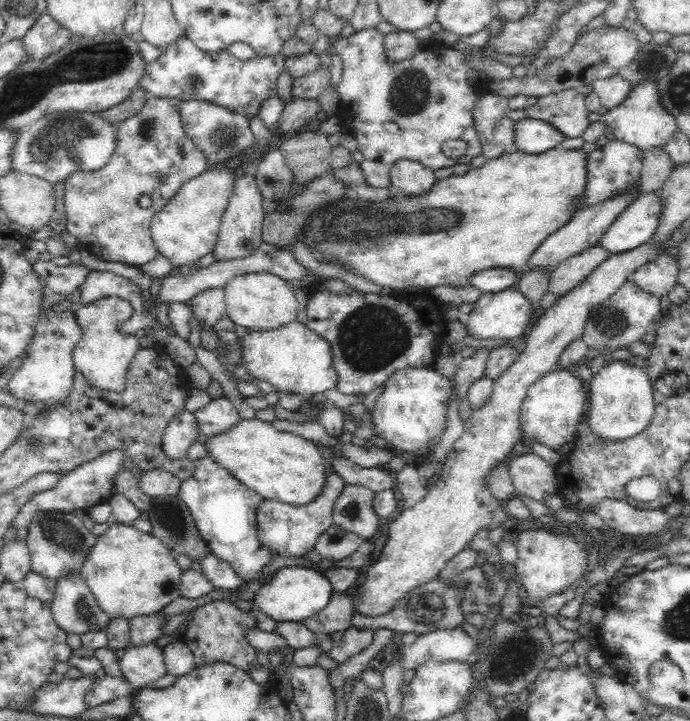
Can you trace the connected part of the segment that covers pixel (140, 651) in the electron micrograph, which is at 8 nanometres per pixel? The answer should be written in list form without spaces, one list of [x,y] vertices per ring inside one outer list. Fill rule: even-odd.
[[[155,642],[126,647],[126,653],[119,659],[119,667],[123,679],[133,690],[139,690],[167,674],[163,648]]]

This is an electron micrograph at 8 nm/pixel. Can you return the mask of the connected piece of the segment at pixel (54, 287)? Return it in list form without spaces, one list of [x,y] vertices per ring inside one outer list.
[[[36,260],[34,270],[38,276],[46,281],[46,286],[54,294],[68,295],[84,282],[86,275],[89,275],[90,268],[82,262],[71,262],[67,266],[57,266],[52,261]]]

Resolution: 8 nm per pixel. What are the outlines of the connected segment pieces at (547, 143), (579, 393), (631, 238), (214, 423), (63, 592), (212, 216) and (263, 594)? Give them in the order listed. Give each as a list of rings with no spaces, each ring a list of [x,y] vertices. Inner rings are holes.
[[[524,118],[515,122],[514,142],[518,151],[540,154],[559,147],[564,134],[544,120]]]
[[[554,368],[533,382],[521,404],[520,424],[524,443],[540,442],[548,449],[560,450],[561,446],[572,443],[577,431],[578,421],[586,412],[588,391],[578,376],[564,368]]]
[[[659,191],[640,193],[603,232],[599,240],[610,254],[634,250],[656,232],[663,202]]]
[[[223,394],[213,398],[204,408],[193,413],[199,432],[207,437],[232,428],[242,419],[232,401]]]
[[[67,577],[59,580],[56,586],[56,594],[51,600],[51,613],[58,626],[66,633],[84,634],[85,632],[95,631],[98,629],[106,630],[107,624],[111,619],[97,603],[96,598],[92,595],[90,588],[84,583],[82,578]]]
[[[228,169],[204,171],[202,174],[187,180],[173,198],[170,199],[170,202],[152,217],[151,237],[154,245],[158,249],[158,253],[166,257],[175,269],[182,267],[184,264],[194,263],[199,258],[213,252],[224,211],[234,190],[234,183],[234,171],[228,171]]]
[[[293,566],[283,567],[267,576],[265,584],[254,594],[253,604],[264,614],[268,614],[277,622],[301,622],[305,618],[320,612],[328,604],[334,594],[334,589],[328,577],[316,569]]]

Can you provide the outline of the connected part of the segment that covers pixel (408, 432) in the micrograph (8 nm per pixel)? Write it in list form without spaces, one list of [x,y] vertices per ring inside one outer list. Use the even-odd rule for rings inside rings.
[[[433,366],[406,367],[394,371],[384,381],[384,391],[374,404],[375,435],[388,442],[393,452],[419,452],[437,445],[446,430],[450,381]]]

